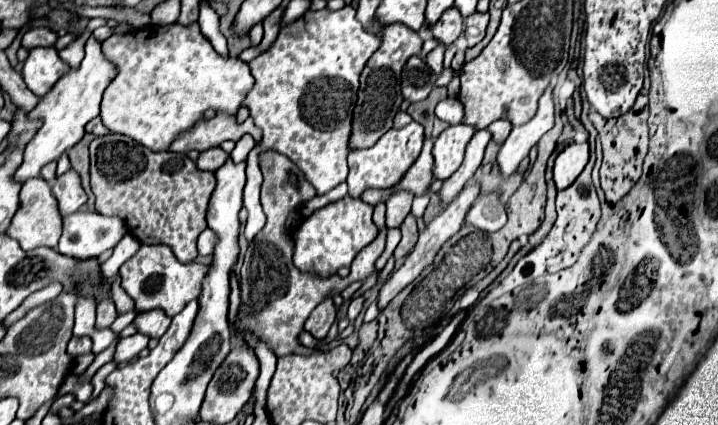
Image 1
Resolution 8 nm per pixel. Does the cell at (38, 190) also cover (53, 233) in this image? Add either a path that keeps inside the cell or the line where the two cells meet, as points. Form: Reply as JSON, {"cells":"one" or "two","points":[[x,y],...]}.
{"cells":"one","points":[[48,211]]}

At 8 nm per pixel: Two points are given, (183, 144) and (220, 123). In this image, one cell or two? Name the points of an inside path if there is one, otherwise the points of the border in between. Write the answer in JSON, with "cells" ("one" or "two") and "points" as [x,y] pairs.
{"cells":"one","points":[[202,133]]}

